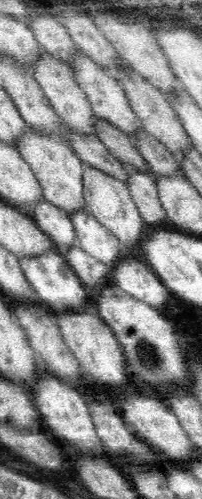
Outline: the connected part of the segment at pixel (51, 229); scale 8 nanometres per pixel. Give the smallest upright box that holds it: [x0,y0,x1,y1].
[28,198,77,248]

